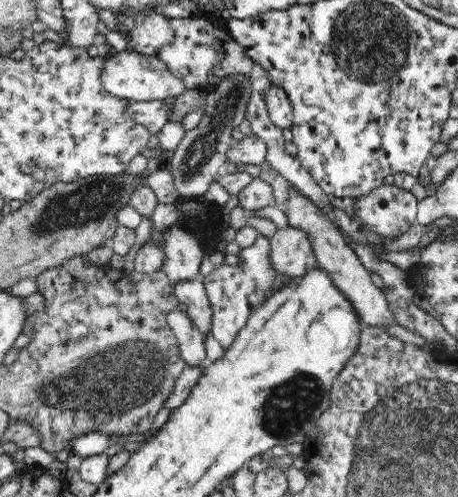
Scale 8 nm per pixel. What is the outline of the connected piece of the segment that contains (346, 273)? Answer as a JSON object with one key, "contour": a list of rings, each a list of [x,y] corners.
{"contour":[[[291,186],[288,202],[281,208],[281,214],[288,217],[289,226],[306,231],[314,249],[317,265],[323,268],[334,281],[334,286],[348,297],[353,308],[357,310],[363,325],[387,327],[397,324],[391,304],[387,302],[383,290],[371,280],[371,272],[367,271],[351,246],[345,244],[341,232],[333,226],[333,222],[295,187]]]}

